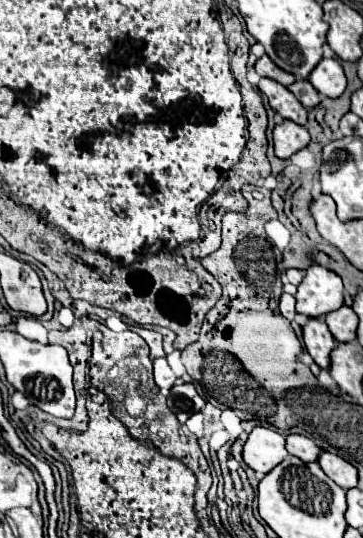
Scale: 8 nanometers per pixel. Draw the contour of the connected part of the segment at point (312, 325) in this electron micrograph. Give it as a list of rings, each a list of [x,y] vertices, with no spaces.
[[[308,319],[308,325],[302,329],[304,343],[308,353],[314,357],[320,369],[330,369],[330,353],[336,349],[336,339],[328,331],[324,319]]]

